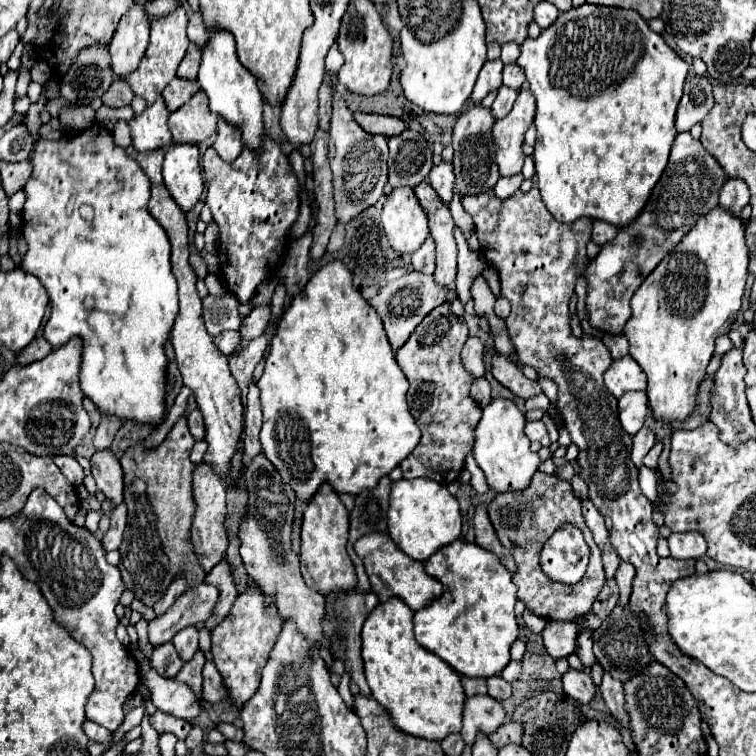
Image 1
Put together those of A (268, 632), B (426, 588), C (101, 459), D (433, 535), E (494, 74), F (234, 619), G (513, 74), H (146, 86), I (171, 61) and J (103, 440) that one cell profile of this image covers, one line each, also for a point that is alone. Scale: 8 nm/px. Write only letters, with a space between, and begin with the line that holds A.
A F
B
C
D
E
G
H I
J

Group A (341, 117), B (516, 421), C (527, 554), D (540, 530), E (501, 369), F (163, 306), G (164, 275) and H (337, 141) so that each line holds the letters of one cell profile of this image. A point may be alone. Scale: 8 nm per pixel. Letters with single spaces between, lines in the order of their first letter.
A H
B
C D
E
F G

